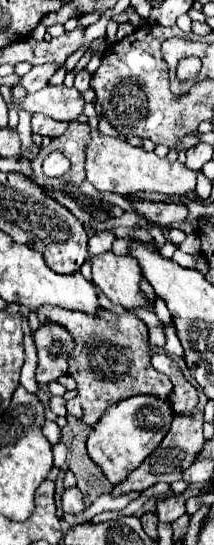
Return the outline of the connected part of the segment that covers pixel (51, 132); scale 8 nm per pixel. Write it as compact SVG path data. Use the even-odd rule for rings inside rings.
M35 114L33 120L31 120L31 128L33 128L33 132L37 132L41 136L55 138L55 136L61 136L67 130L67 124L65 122L57 122L53 118L47 118L43 114Z

